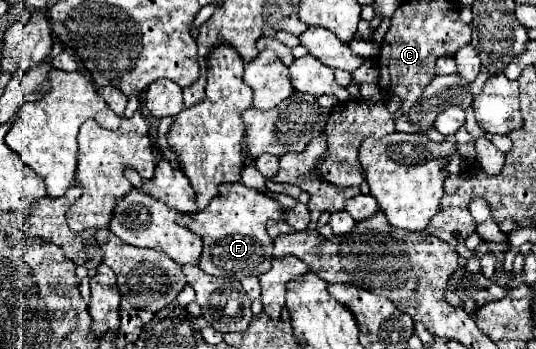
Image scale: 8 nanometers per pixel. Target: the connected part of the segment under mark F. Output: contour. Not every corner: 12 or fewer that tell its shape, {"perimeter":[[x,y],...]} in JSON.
{"perimeter":[[223,184],[207,210],[179,218],[203,238],[199,268],[261,276],[271,268],[275,198]]}

